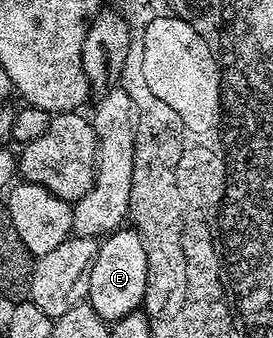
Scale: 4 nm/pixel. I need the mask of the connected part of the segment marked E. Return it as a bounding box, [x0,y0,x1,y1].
[86,229,148,321]

